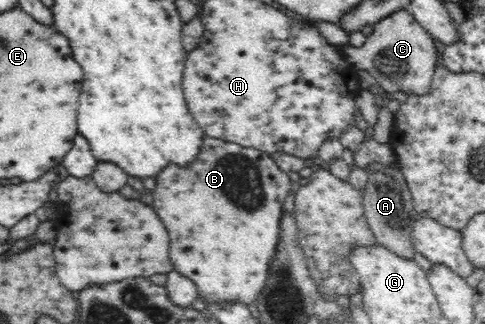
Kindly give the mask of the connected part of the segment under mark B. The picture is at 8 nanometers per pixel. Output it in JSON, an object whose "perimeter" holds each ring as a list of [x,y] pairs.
{"perimeter":[[[205,137],[197,159],[187,168],[168,165],[157,177],[149,199],[169,233],[169,256],[173,270],[197,285],[204,302],[251,304],[267,282],[269,266],[280,238],[283,202],[291,190],[291,180],[272,156],[255,148]]]}

